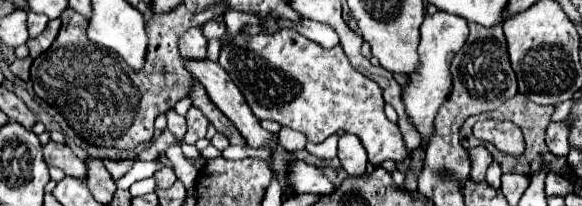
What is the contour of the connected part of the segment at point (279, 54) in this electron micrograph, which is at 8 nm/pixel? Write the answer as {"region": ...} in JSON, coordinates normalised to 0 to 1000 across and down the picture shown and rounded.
{"region":[[[481,141],[471,170],[447,160],[440,180],[409,170],[395,228],[381,238],[375,306],[385,325],[385,345],[395,364],[395,383],[409,413],[409,432],[423,471],[433,549],[443,578],[467,578],[467,587],[481,597],[485,617],[519,636],[529,665],[529,684],[536,684],[536,694],[553,694],[560,665],[567,665],[581,636],[605,646],[622,684],[625,723],[632,733],[632,782],[639,801],[653,801],[656,782],[667,782],[667,772],[694,782],[704,762],[704,743],[694,714],[684,607],[670,597],[660,558],[660,481],[656,481],[653,422],[601,316],[601,296],[591,267],[584,218],[574,238],[557,238],[546,209],[519,180],[505,141]]]}

